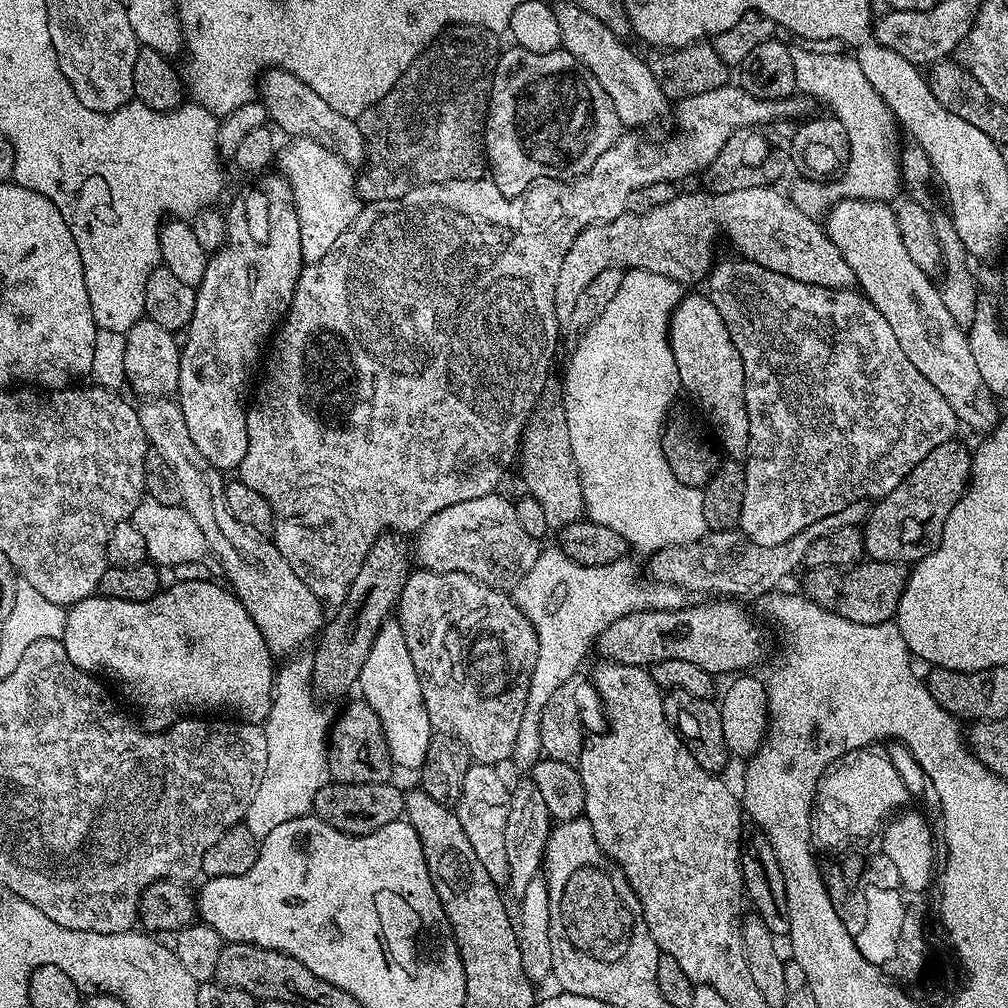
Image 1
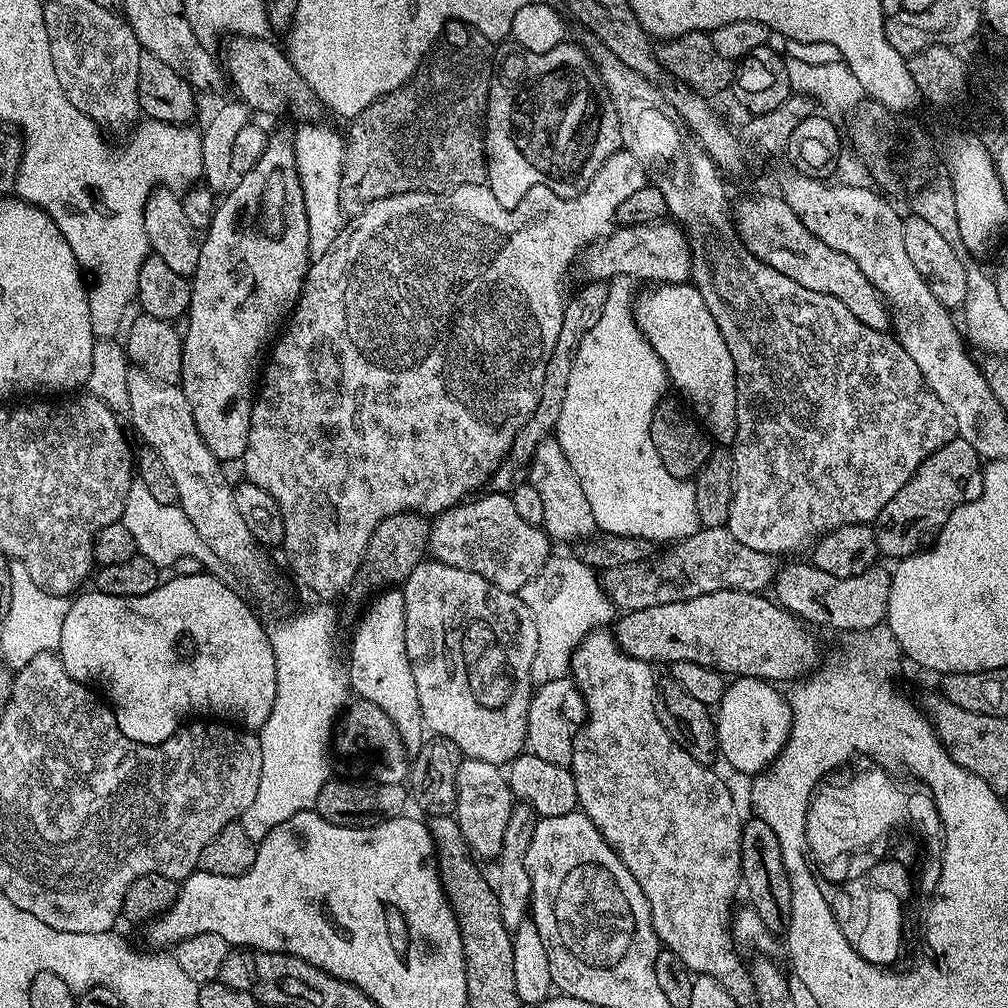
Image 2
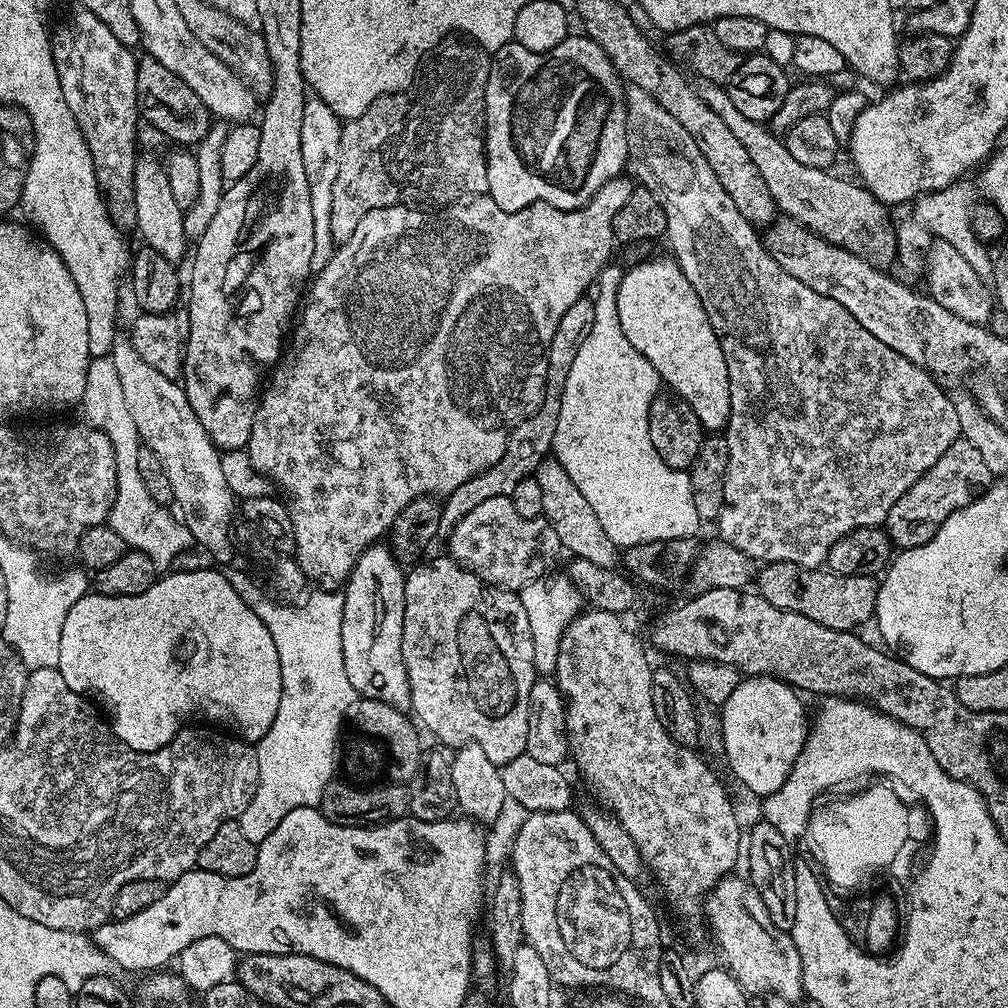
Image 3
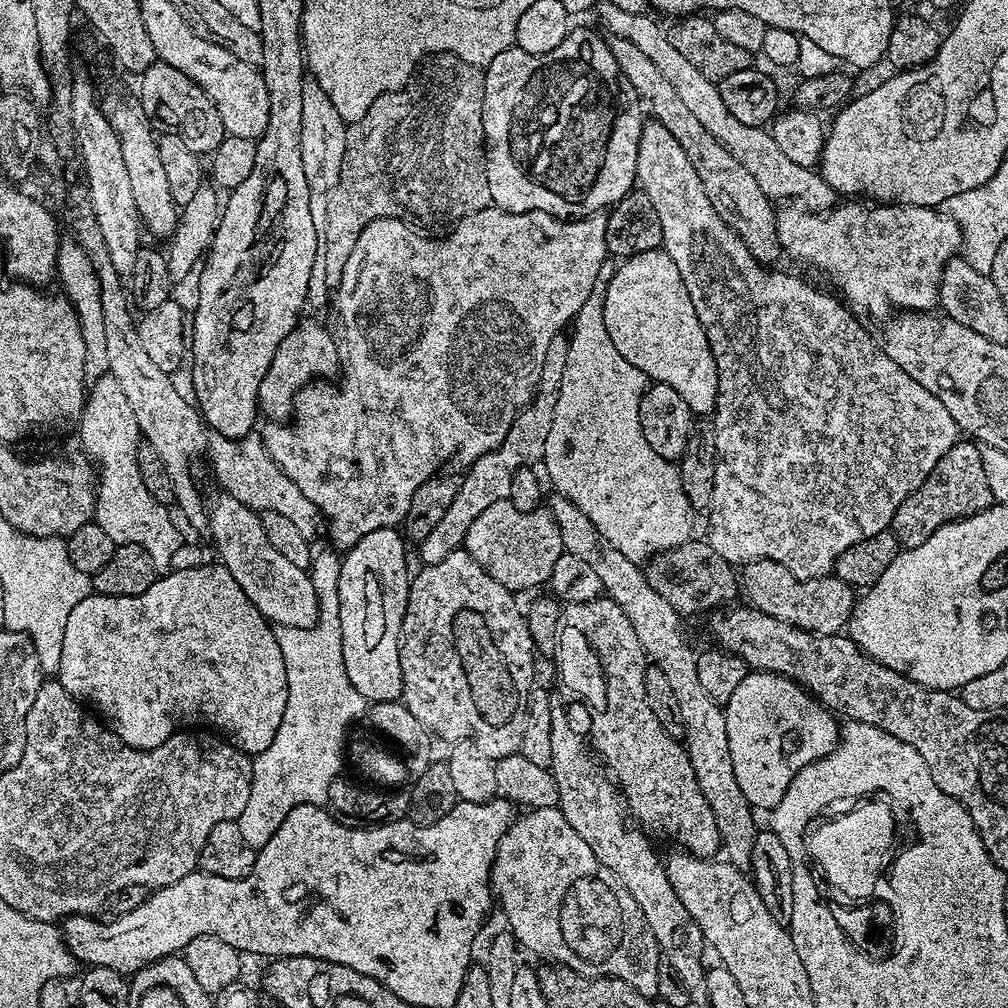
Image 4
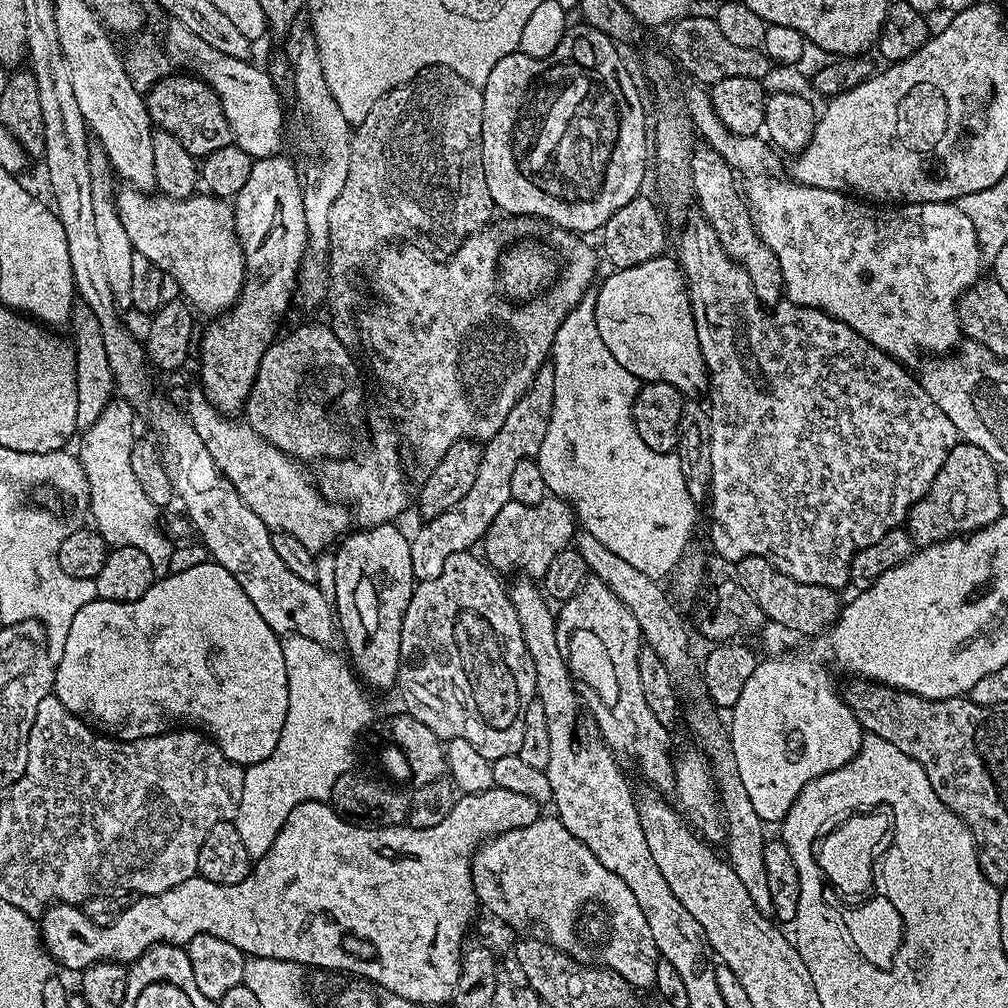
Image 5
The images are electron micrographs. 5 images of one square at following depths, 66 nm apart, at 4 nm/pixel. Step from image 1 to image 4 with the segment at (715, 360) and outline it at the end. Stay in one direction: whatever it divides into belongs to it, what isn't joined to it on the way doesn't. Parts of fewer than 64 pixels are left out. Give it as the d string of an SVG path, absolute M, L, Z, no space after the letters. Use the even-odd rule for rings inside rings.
M663 247L646 250L646 254L627 257L617 267L604 295L604 321L610 340L614 342L622 358L626 358L626 362L638 366L638 370L642 370L649 381L678 390L686 406L690 406L697 417L711 417L716 411L718 398L718 366L714 362L706 330L702 330L702 322L698 322L698 310L694 310L694 302L690 302L686 282L682 282L682 274L678 274L674 258L670 258Z

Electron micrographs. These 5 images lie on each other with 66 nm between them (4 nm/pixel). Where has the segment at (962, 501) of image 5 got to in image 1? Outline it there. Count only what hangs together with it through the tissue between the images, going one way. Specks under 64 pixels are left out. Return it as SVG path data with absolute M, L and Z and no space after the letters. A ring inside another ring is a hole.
M953 438L934 446L910 474L890 494L881 496L871 505L868 519L862 525L864 555L869 560L915 565L938 546L950 510L964 497L972 478L972 452Z

